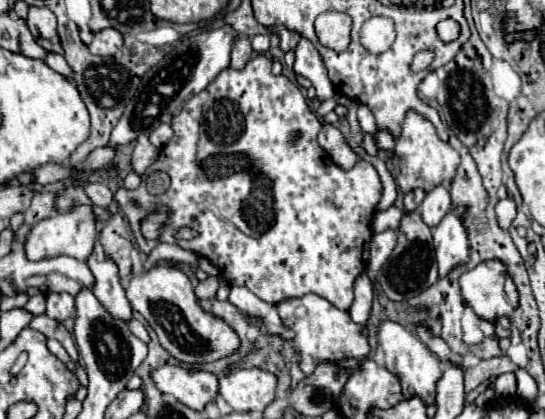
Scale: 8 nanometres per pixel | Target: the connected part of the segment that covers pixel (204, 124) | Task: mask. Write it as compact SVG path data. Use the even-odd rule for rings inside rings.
M258 54L254 56L242 70L234 70L234 68L226 68L222 70L200 94L196 94L194 98L190 98L182 112L178 116L172 118L172 128L174 128L174 136L172 140L160 150L160 156L158 160L148 168L148 172L142 176L146 180L148 174L156 172L156 170L162 170L162 172L168 172L170 178L172 178L172 184L170 188L162 194L162 196L152 196L146 192L146 182L142 180L142 184L136 188L136 190L126 190L126 188L118 188L118 192L114 194L114 200L120 202L120 210L126 214L130 226L132 226L132 232L134 232L134 238L138 242L138 248L146 254L150 254L150 250L154 250L154 246L158 246L160 242L168 242L168 244L180 244L176 238L174 238L174 232L178 226L190 226L194 228L200 236L192 240L192 252L196 252L198 256L204 256L208 258L216 268L220 268L220 274L230 282L230 286L244 286L248 288L250 292L254 292L260 300L268 302L268 304L278 304L286 298L294 298L294 296L304 296L308 292L314 292L322 298L326 298L330 304L334 304L336 308L340 310L348 310L352 300L354 300L354 294L352 294L352 284L354 280L366 270L366 264L368 264L368 240L372 238L372 230L370 230L370 224L372 224L372 216L376 212L376 204L380 202L382 198L382 184L380 184L380 178L378 178L378 172L374 170L372 164L360 160L352 170L342 170L340 166L336 166L330 156L324 152L324 148L320 148L316 136L322 128L322 122L316 118L316 114L310 110L310 104L306 100L306 96L298 90L298 86L294 82L290 82L286 76L274 76L272 74L272 60ZM158 206L166 206L170 208L170 216L168 220L164 222L162 226L162 234L160 238L156 240L146 240L140 232L140 224L142 220L150 214L150 212L156 212Z

